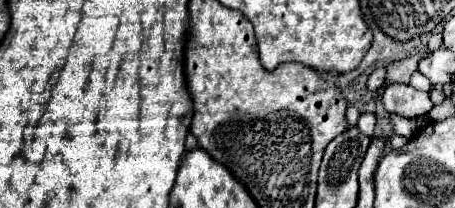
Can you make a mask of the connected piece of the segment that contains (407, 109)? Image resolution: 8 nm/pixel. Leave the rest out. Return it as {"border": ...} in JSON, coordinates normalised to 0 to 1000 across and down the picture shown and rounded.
{"border":[[[857,404],[840,452],[840,500],[857,548],[875,548],[888,567],[936,558],[954,500],[941,442],[914,433],[897,404]]]}

